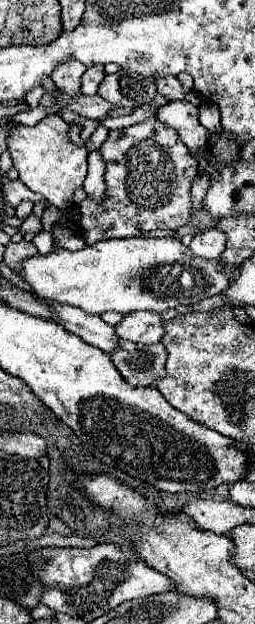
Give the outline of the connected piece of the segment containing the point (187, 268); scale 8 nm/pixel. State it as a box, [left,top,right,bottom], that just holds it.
[21,238,239,316]

